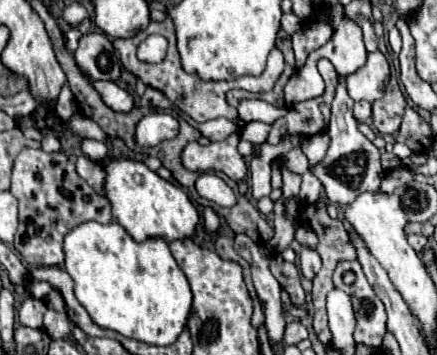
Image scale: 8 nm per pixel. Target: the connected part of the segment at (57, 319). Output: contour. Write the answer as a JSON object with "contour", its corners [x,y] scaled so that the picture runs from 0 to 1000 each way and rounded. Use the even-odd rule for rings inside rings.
{"contour":[[[108,870],[103,882],[103,932],[117,955],[144,955],[162,938],[167,910],[149,882],[130,882],[121,870]]]}

